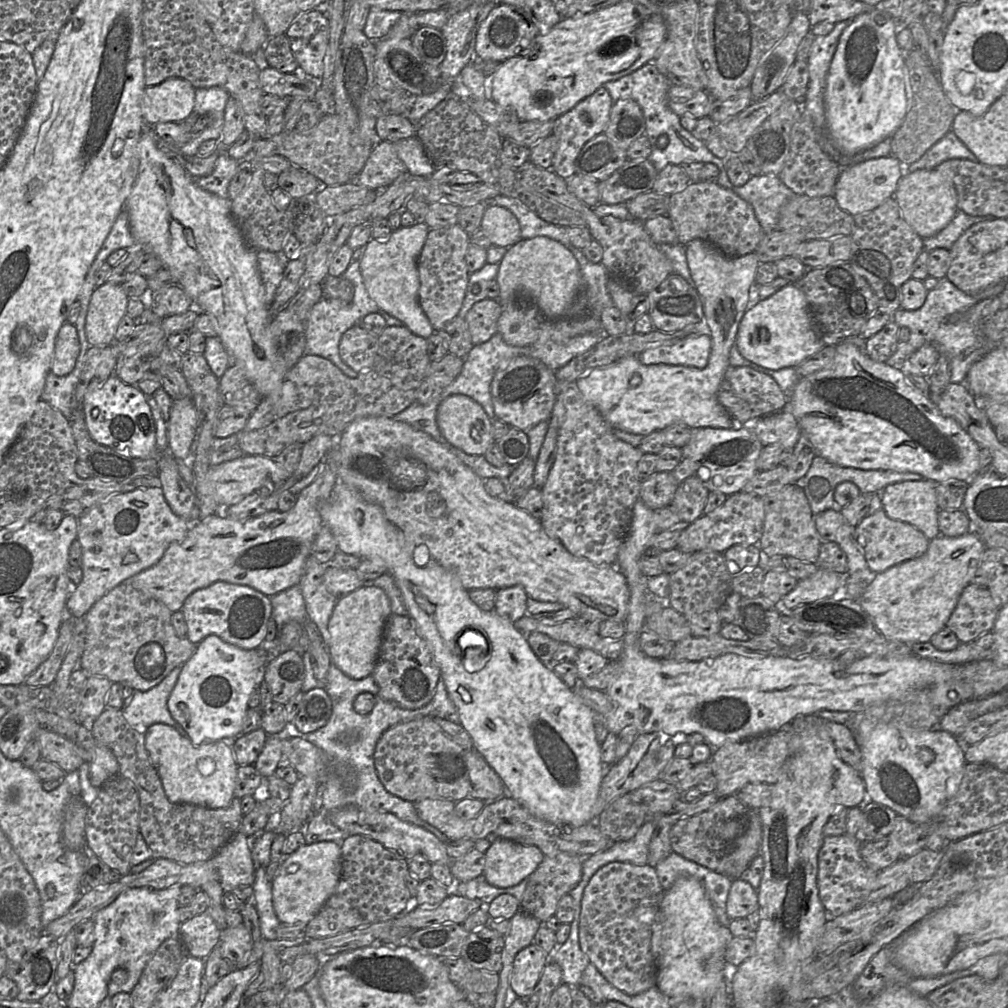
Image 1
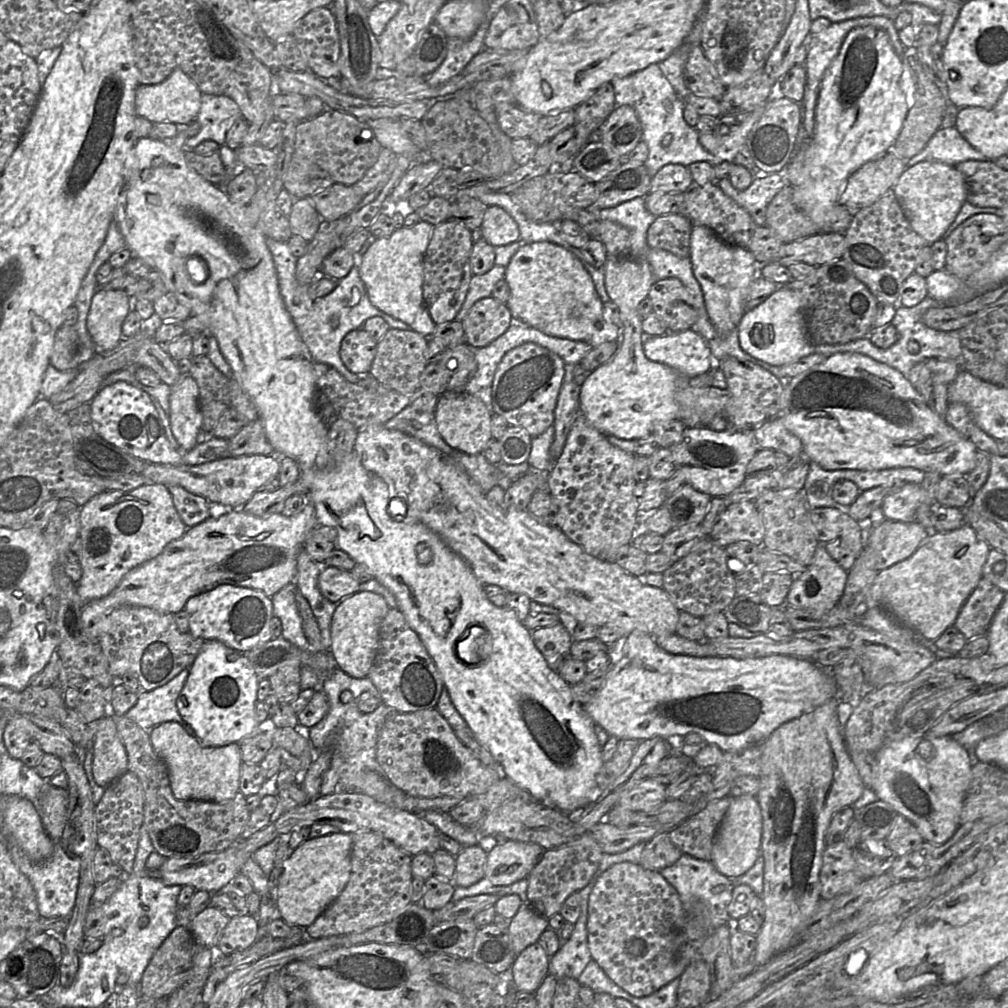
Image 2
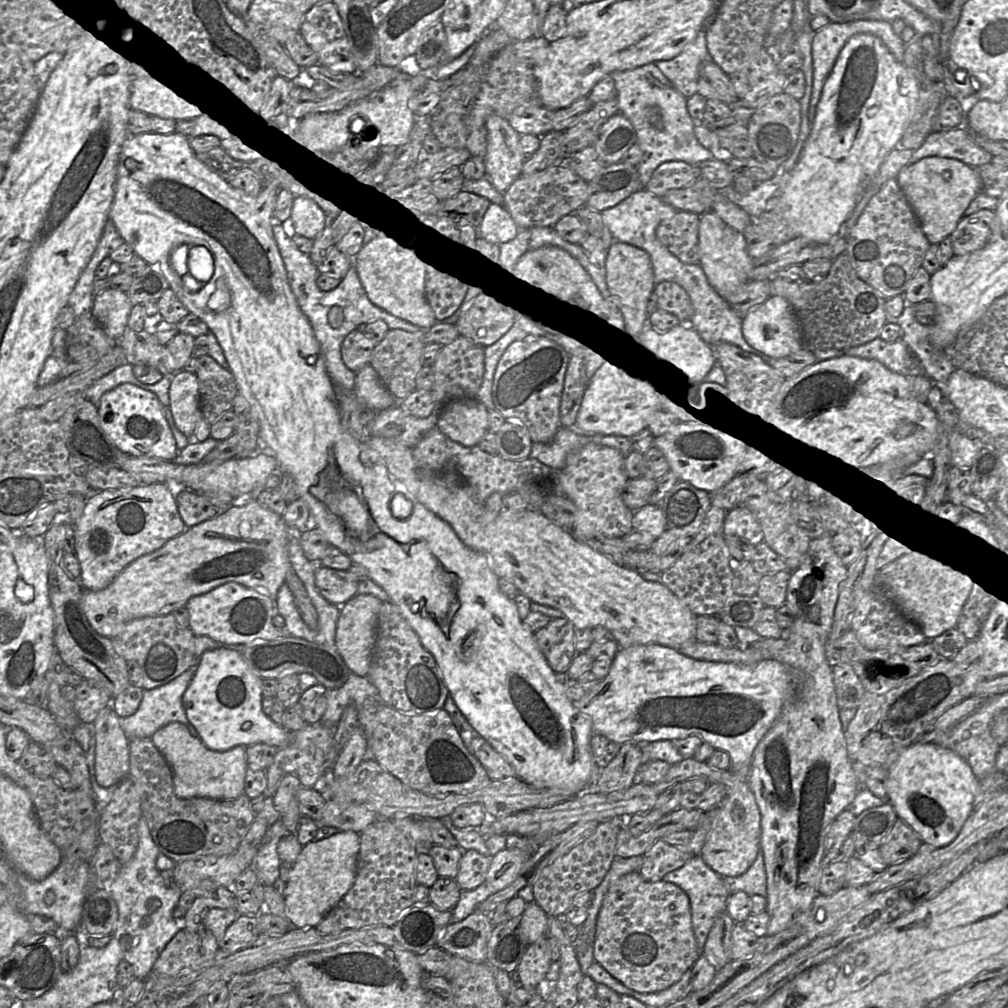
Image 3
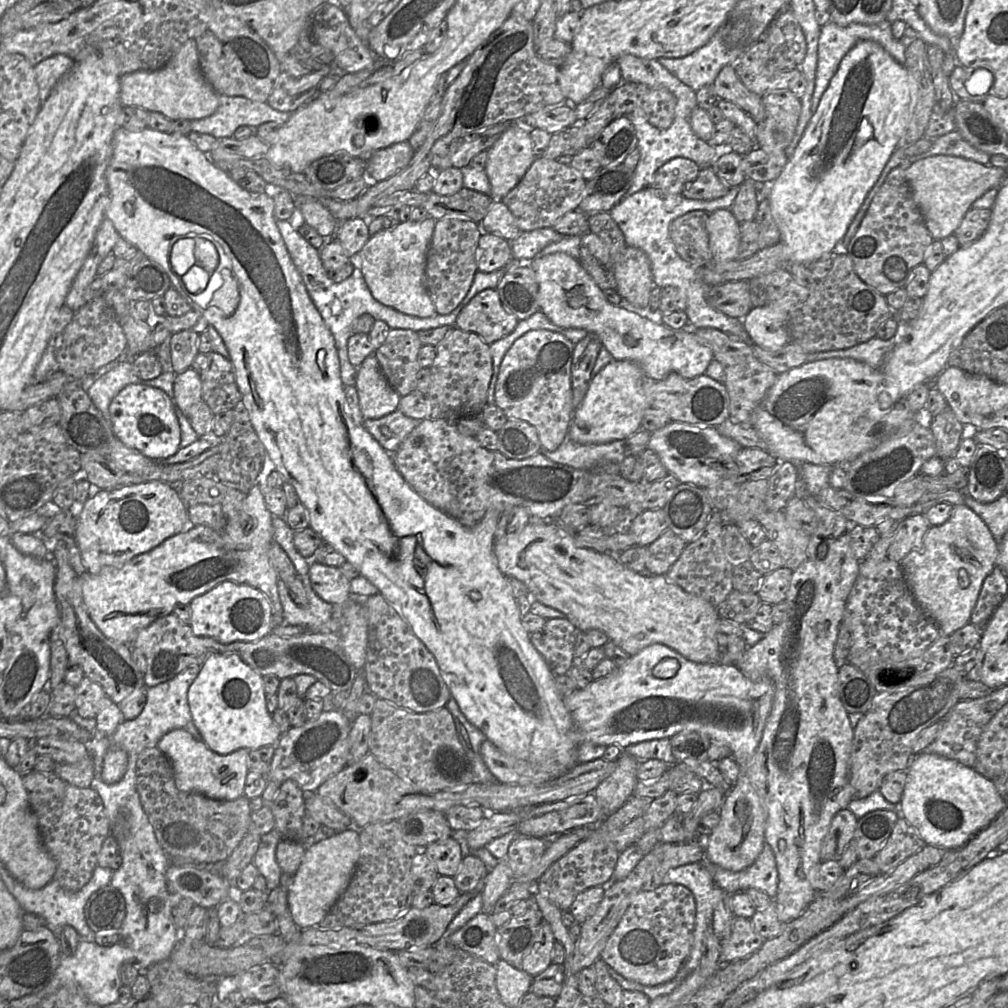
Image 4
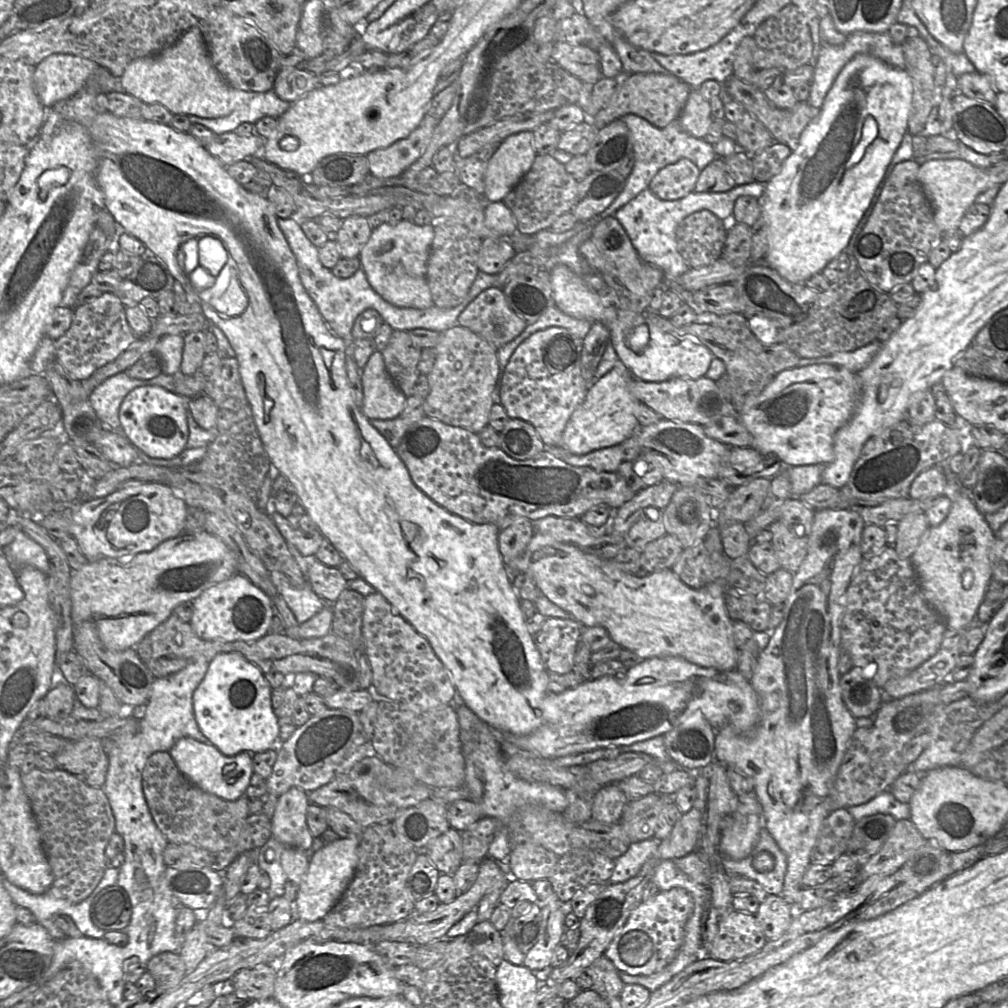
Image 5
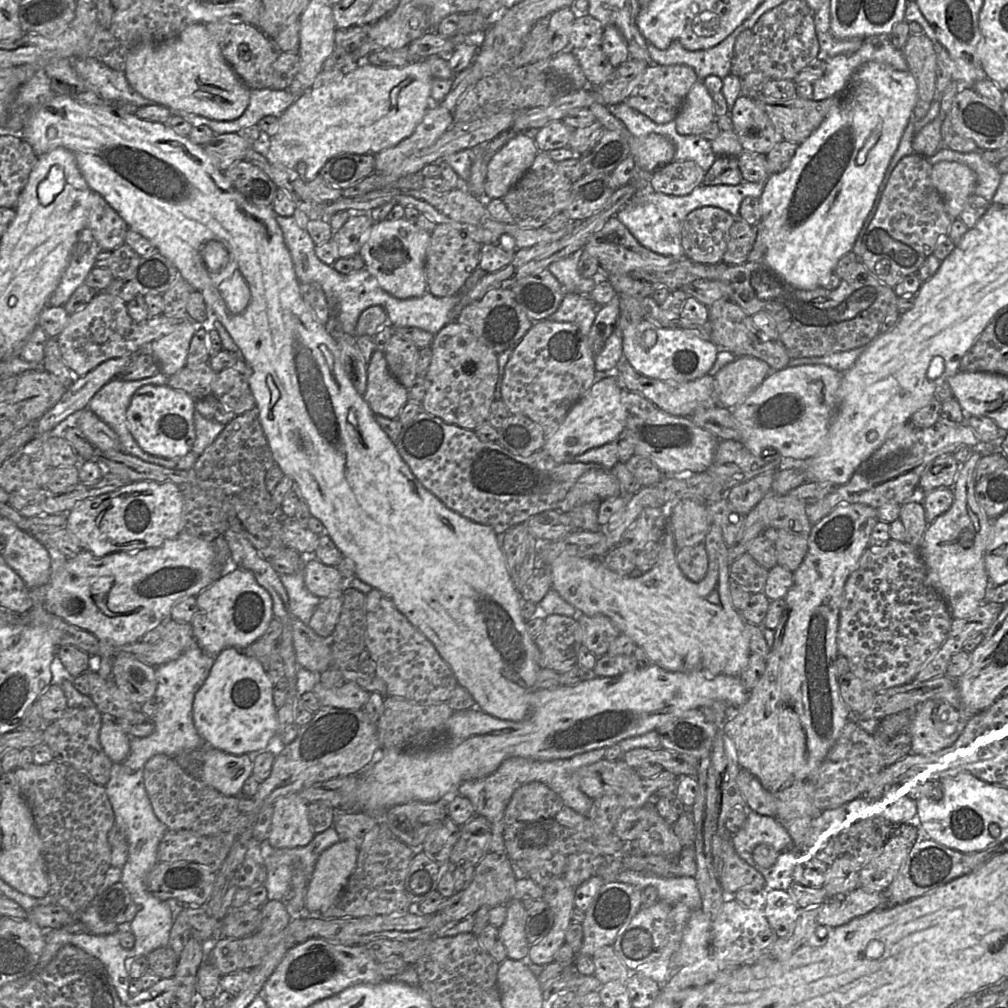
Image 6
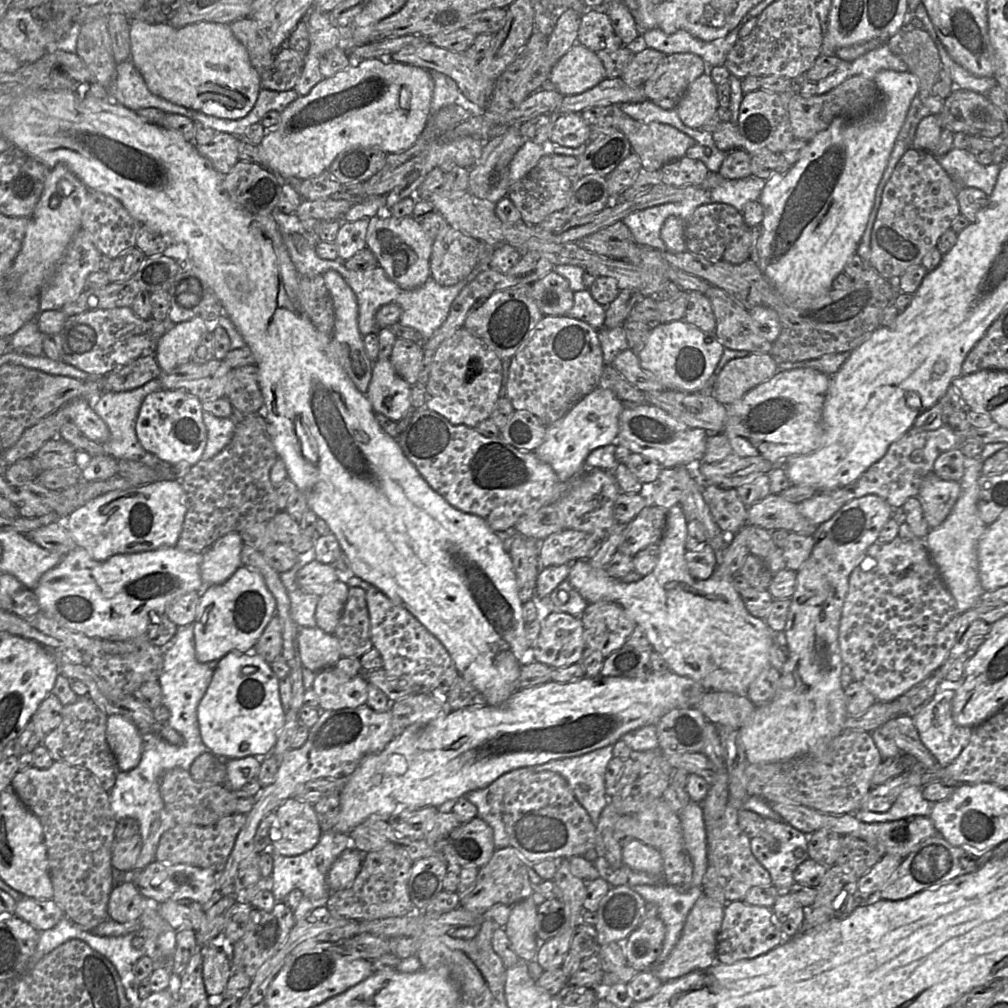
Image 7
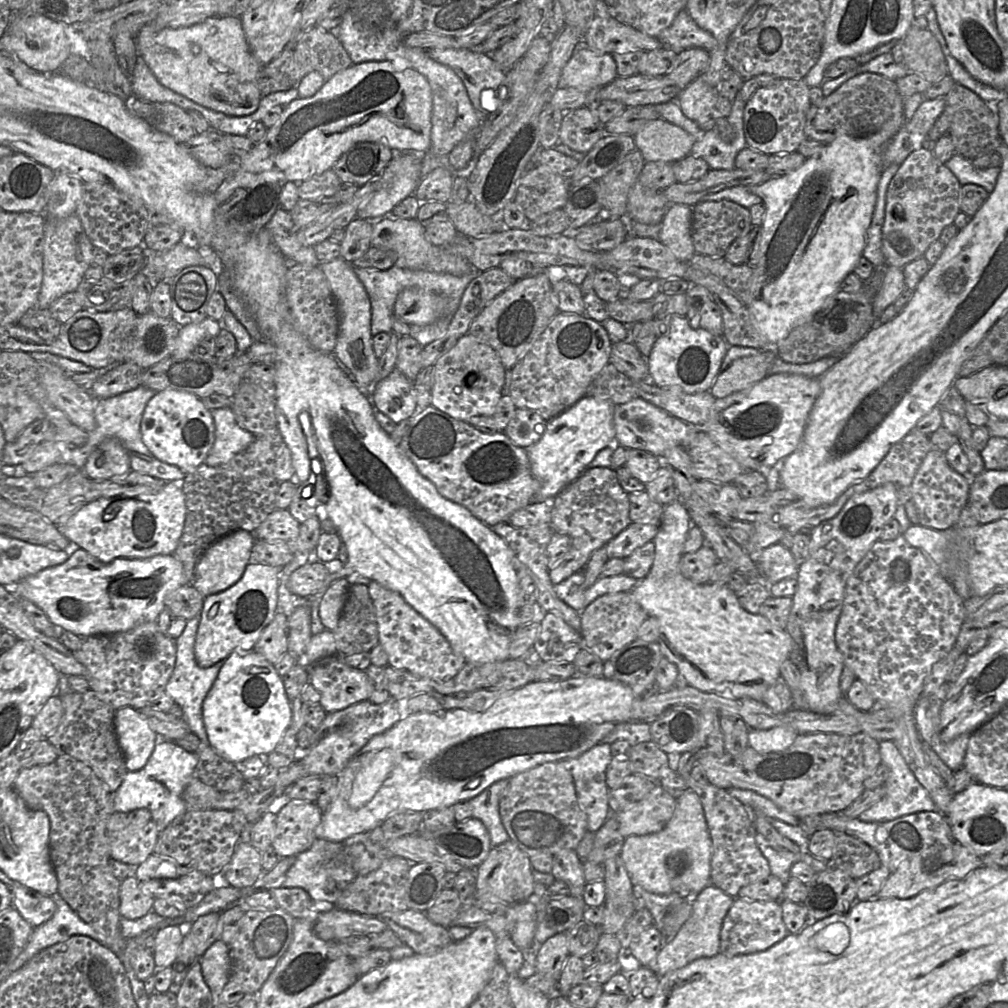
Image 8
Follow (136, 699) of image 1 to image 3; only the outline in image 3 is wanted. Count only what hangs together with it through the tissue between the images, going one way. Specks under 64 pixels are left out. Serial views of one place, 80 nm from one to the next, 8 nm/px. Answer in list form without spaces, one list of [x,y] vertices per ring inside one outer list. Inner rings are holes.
[[[192,667],[165,685],[144,690],[143,699],[137,711],[131,716],[120,718],[122,729],[127,737],[129,739],[151,738],[152,735],[161,727],[172,722],[178,722],[186,726],[189,733],[194,738],[200,739],[199,733],[189,722],[182,703],[183,695],[192,681],[195,672],[196,667]]]

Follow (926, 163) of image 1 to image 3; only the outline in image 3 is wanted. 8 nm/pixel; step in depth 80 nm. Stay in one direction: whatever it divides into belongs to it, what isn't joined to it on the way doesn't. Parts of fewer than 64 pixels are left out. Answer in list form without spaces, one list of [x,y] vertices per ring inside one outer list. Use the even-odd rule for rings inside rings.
[[[967,125],[941,132],[931,132],[922,146],[913,152],[909,165],[927,157],[958,160],[971,167],[988,164],[992,155],[978,146]]]

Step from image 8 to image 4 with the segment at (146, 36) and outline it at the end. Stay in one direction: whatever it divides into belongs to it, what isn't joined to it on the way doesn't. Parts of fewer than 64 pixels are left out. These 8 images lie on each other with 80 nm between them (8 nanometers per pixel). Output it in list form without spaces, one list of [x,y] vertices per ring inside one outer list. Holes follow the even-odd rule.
[[[194,39],[186,40],[161,69],[137,70],[123,74],[120,79],[120,92],[123,106],[136,106],[148,112],[159,112],[172,121],[206,118],[216,111],[219,104],[218,94],[201,72]]]

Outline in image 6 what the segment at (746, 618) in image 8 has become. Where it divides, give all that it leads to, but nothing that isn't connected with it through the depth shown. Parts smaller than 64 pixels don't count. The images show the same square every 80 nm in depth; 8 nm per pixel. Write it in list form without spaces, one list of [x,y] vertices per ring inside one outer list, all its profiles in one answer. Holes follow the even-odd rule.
[[[669,520],[661,541],[662,547],[656,564],[639,577],[622,575],[610,570],[602,558],[559,556],[548,566],[551,571],[552,589],[580,614],[604,615],[610,618],[621,635],[631,638],[646,652],[653,664],[667,671],[701,671],[707,675],[740,676],[751,654],[750,640],[746,622],[731,601],[729,548],[720,526],[712,523],[703,542],[708,554],[709,567],[706,577],[700,582],[689,580],[678,566],[676,555],[679,548]]]

